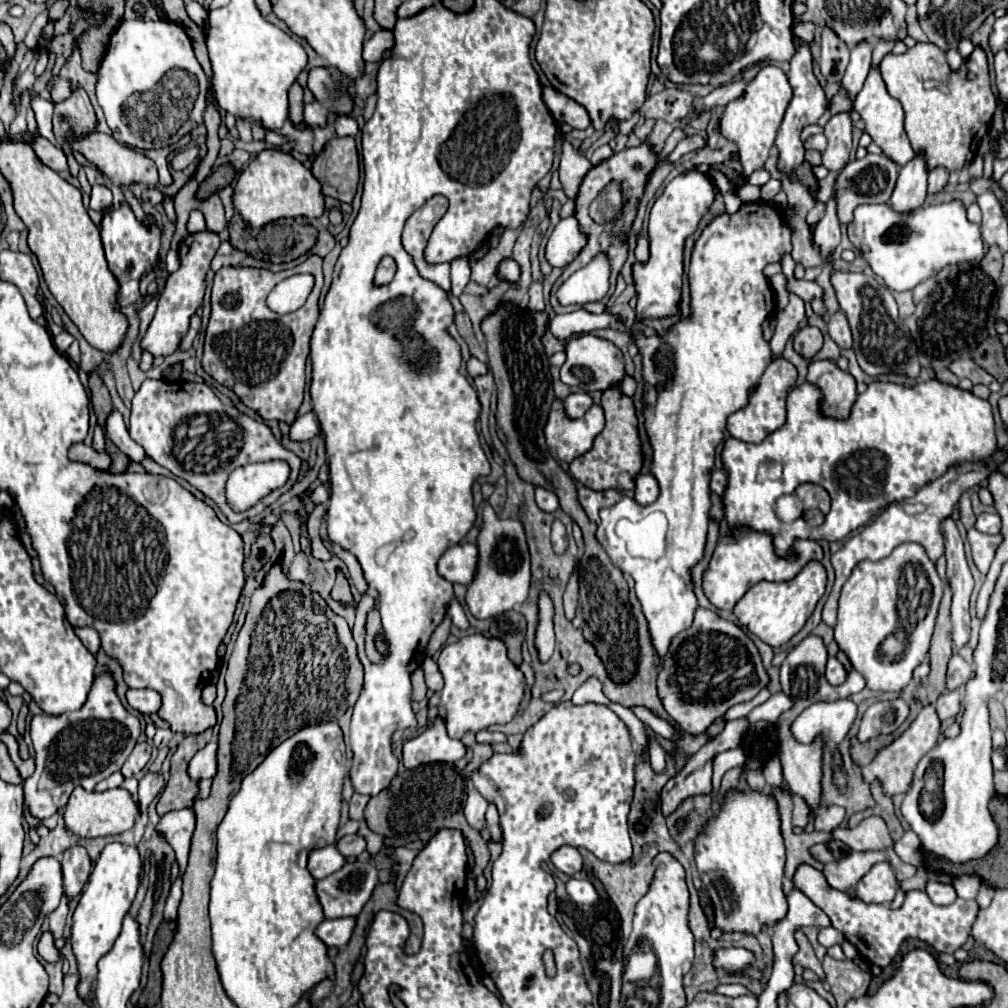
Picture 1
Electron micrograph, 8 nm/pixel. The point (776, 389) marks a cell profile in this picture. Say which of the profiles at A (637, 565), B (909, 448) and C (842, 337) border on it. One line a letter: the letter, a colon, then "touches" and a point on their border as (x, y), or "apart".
A: touches (749, 396)
B: touches (773, 431)
C: apart

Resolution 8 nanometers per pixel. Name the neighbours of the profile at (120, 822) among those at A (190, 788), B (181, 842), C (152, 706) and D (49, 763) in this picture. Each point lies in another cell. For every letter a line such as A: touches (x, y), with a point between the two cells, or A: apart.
A: apart
B: apart
C: apart
D: touches (72, 792)

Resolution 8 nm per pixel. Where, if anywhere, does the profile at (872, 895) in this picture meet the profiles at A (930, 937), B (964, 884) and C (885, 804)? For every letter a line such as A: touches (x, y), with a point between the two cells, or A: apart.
A: touches (870, 902)
B: apart
C: apart

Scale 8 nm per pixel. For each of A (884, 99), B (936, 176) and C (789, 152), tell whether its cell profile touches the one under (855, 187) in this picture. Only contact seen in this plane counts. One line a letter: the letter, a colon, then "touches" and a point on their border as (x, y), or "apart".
A: touches (891, 159)
B: apart
C: apart

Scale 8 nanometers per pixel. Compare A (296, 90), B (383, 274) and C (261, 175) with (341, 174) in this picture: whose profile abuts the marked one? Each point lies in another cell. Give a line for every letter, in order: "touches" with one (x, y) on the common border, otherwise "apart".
A: apart
B: apart
C: touches (318, 181)

